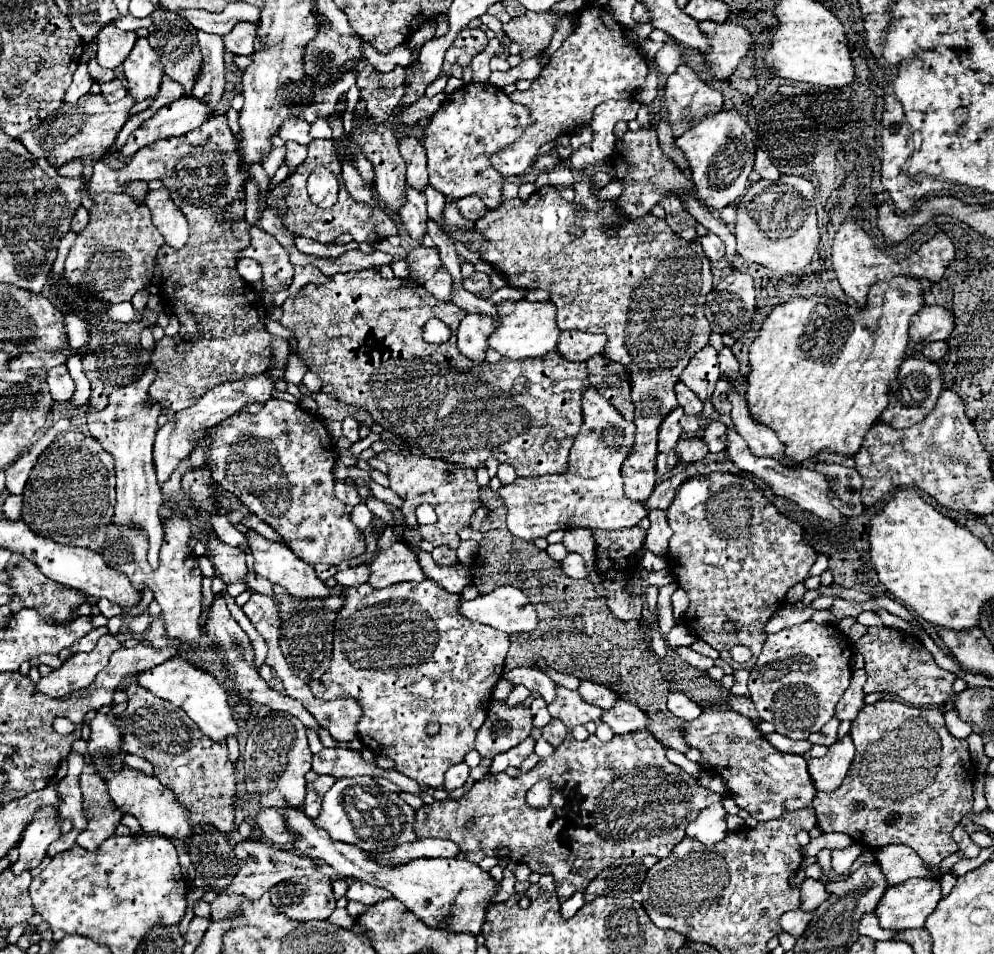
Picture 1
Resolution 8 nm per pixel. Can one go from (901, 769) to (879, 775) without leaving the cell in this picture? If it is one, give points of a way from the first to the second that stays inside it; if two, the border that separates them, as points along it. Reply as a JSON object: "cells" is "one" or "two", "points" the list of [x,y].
{"cells":"one","points":[[891,777]]}

